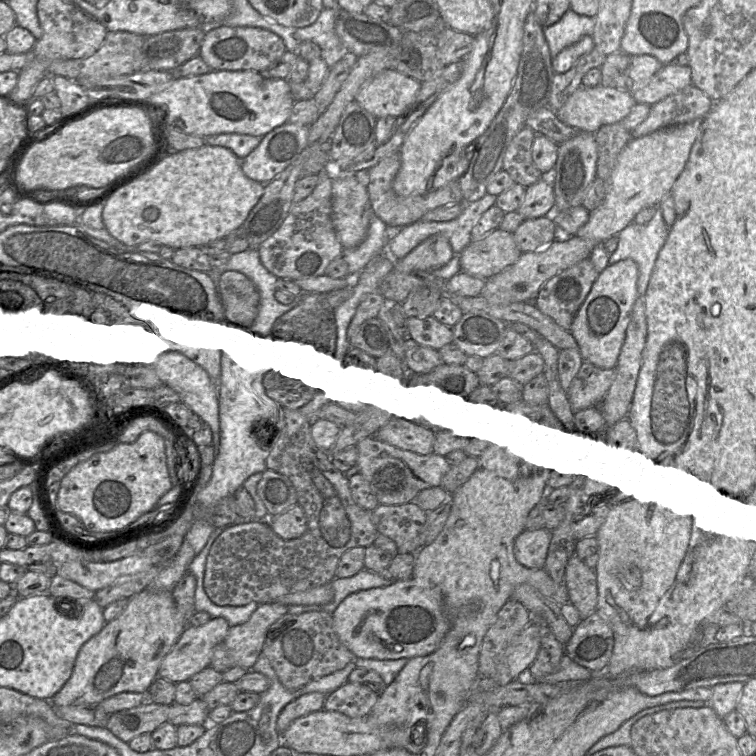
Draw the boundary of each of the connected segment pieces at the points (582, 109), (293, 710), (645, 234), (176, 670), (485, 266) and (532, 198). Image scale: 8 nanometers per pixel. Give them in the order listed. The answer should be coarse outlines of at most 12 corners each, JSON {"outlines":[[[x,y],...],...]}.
{"outlines":[[[581,85],[557,112],[578,131],[619,123],[630,92]],[[311,692],[287,704],[277,720],[283,736],[298,718],[324,709],[327,695]],[[657,208],[647,224],[631,222],[617,235],[608,265],[634,260],[637,291],[646,295],[668,231]],[[222,617],[188,625],[158,676],[178,683],[209,667],[229,628]],[[496,229],[458,256],[461,272],[487,280],[521,254],[513,233]],[[541,178],[525,189],[517,212],[524,220],[551,215],[553,183]]]}

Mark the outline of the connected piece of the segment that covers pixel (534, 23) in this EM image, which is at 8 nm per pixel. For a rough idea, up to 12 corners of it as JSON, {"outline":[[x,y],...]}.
{"outline":[[531,11],[512,89],[462,154],[462,202],[475,202],[503,169],[533,111],[548,105],[554,74]]}

